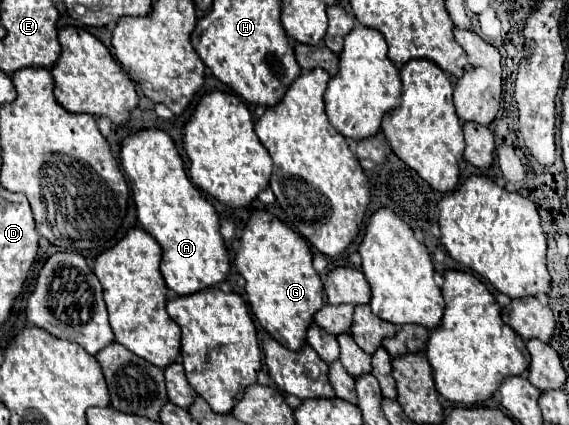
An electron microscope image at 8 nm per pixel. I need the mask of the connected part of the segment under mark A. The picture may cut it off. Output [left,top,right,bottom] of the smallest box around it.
[121,128,229,296]

